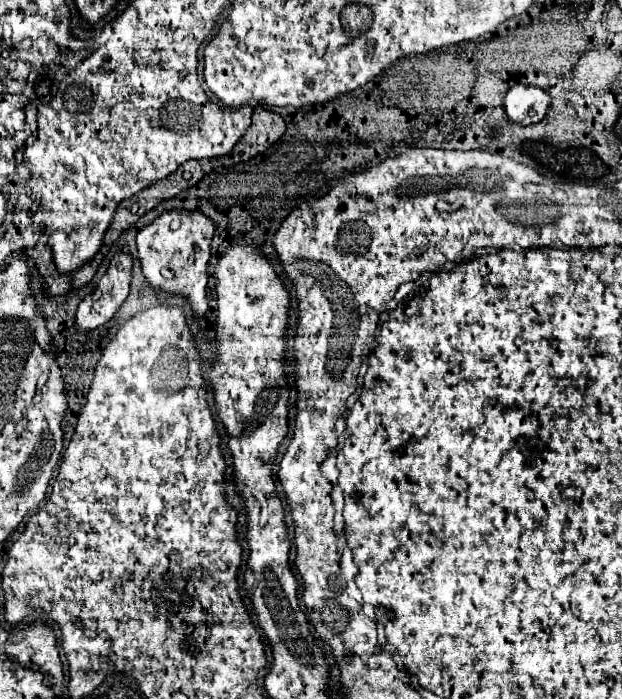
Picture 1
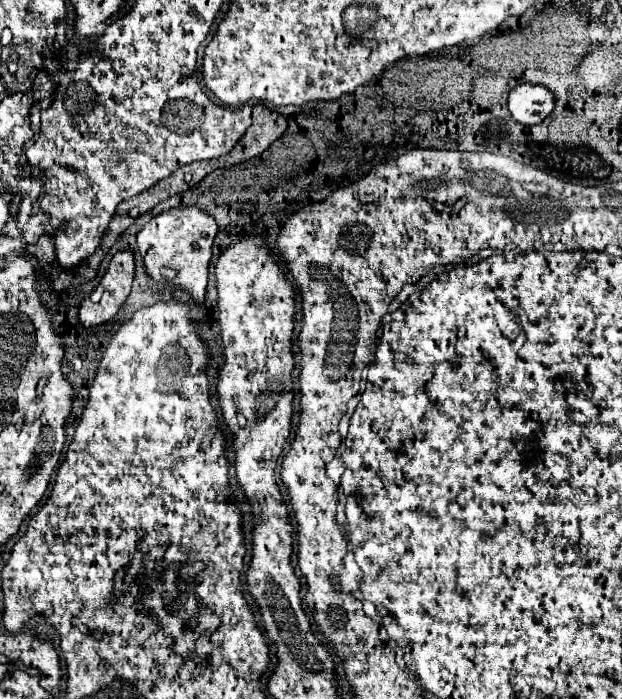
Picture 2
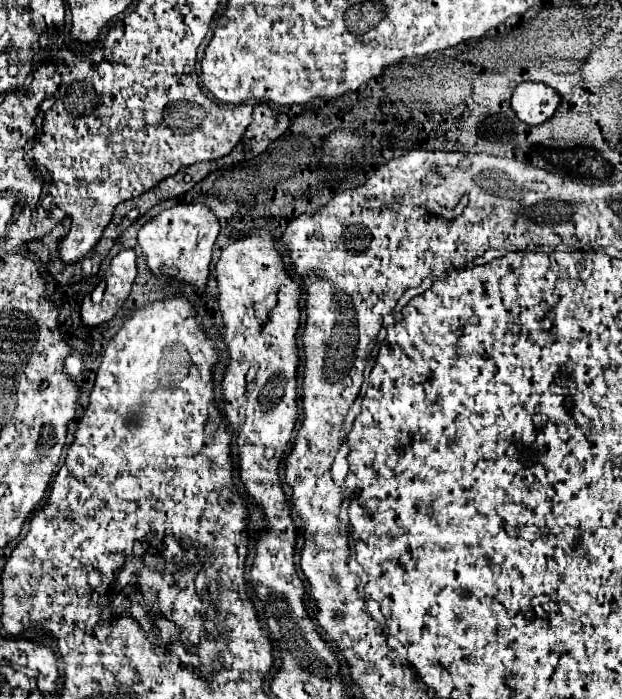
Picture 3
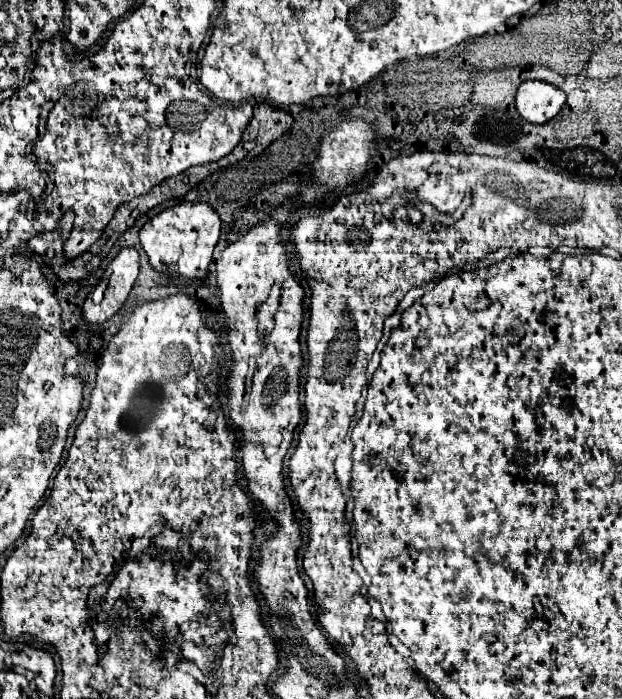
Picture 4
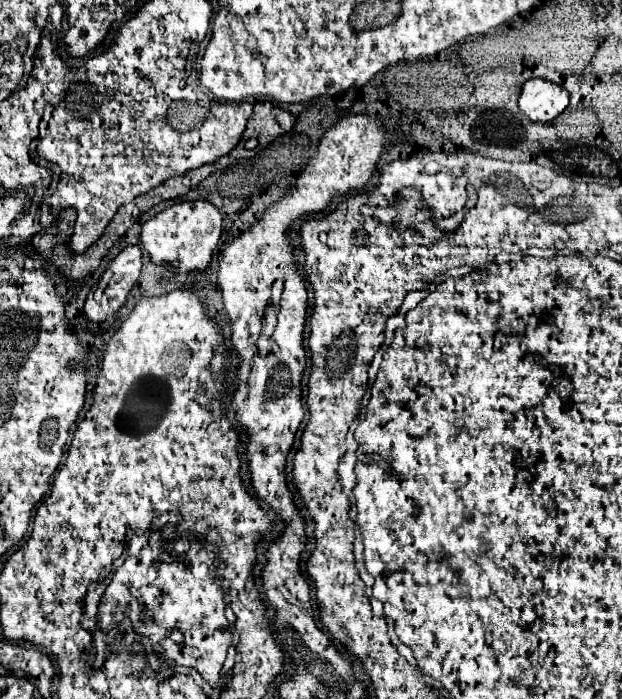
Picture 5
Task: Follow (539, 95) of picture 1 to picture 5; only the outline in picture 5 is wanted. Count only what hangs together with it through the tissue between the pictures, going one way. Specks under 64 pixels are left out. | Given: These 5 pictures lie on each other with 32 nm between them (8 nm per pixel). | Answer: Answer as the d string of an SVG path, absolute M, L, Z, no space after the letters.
M534 78L522 86L518 104L532 122L550 122L566 110L568 100L570 94L562 86L550 80Z

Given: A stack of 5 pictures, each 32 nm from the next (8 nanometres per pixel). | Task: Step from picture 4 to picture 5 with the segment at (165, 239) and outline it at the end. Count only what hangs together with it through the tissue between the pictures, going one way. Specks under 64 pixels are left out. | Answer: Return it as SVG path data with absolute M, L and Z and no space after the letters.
M206 200L194 202L178 202L142 226L140 242L144 250L152 256L154 264L174 264L180 260L180 272L204 270L212 258L212 250L216 248L222 232L222 216L214 204Z

